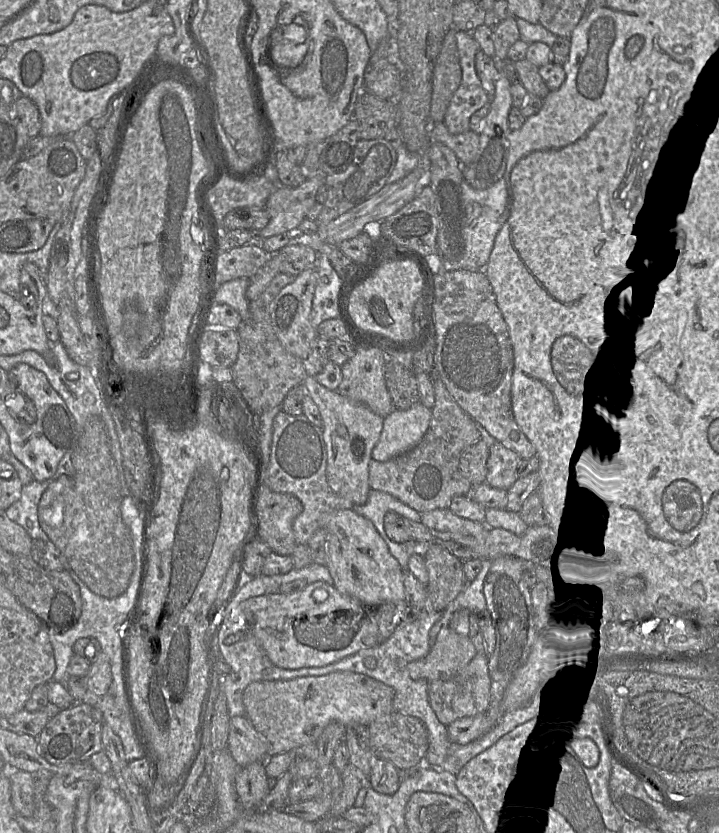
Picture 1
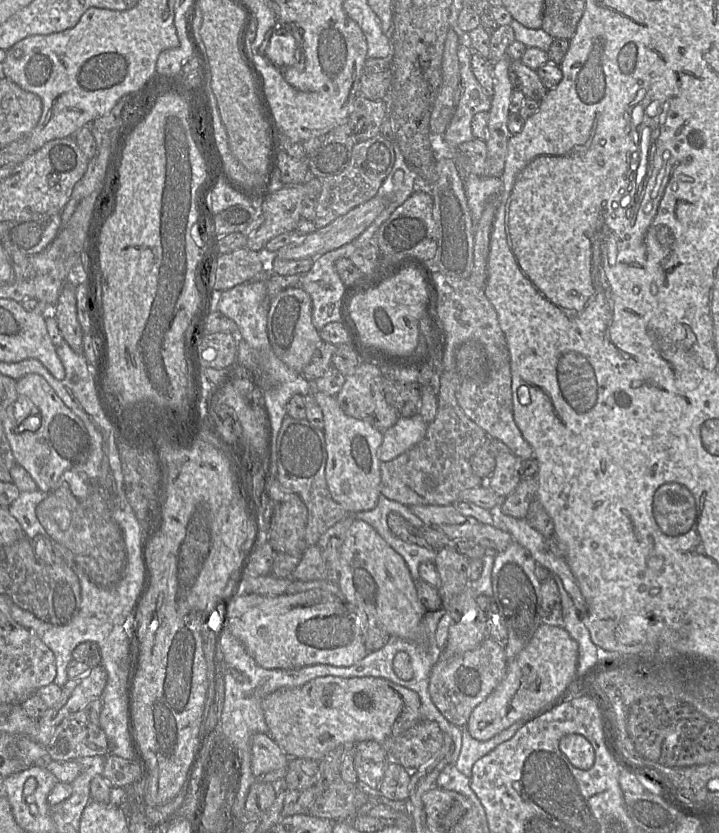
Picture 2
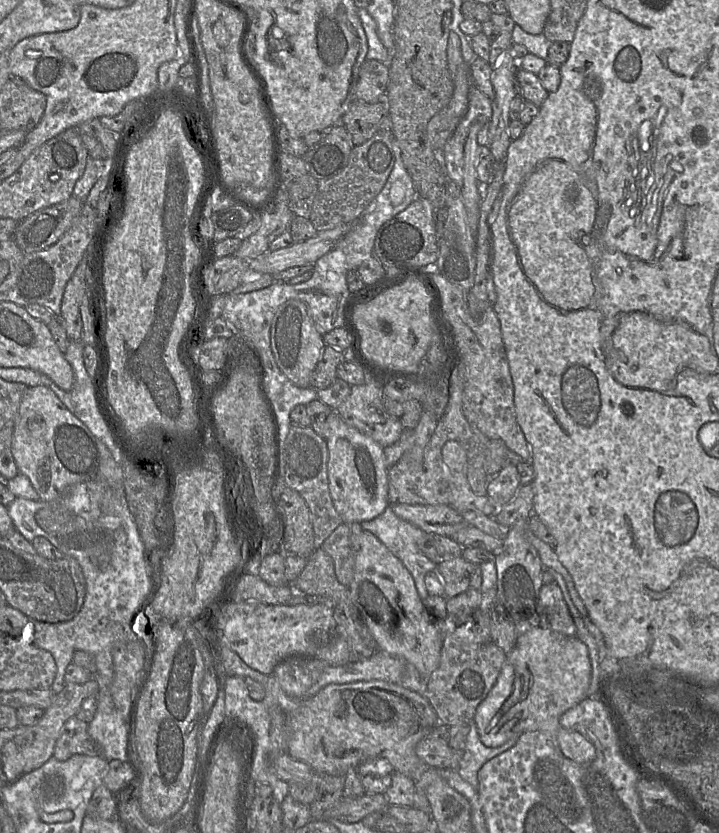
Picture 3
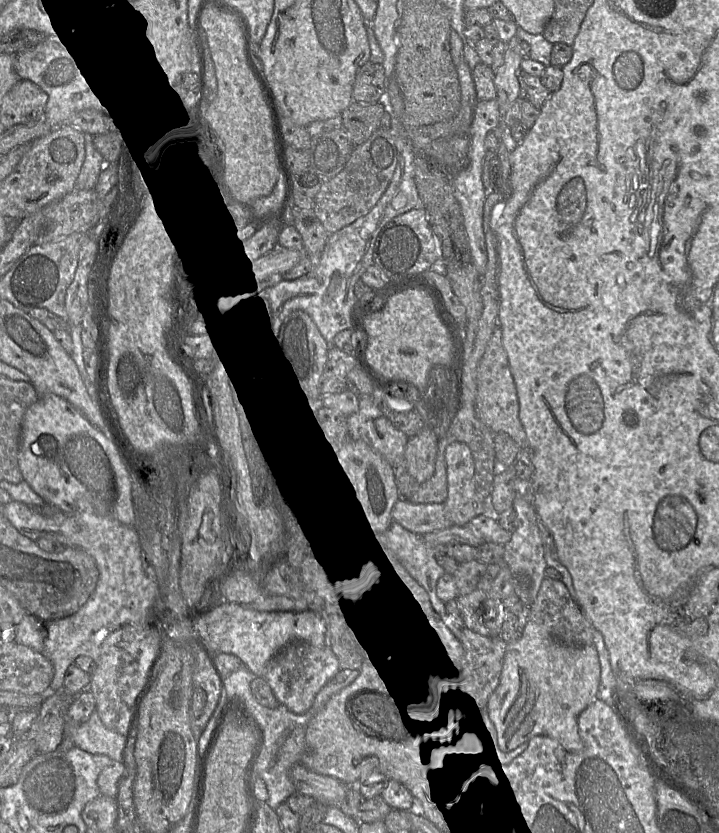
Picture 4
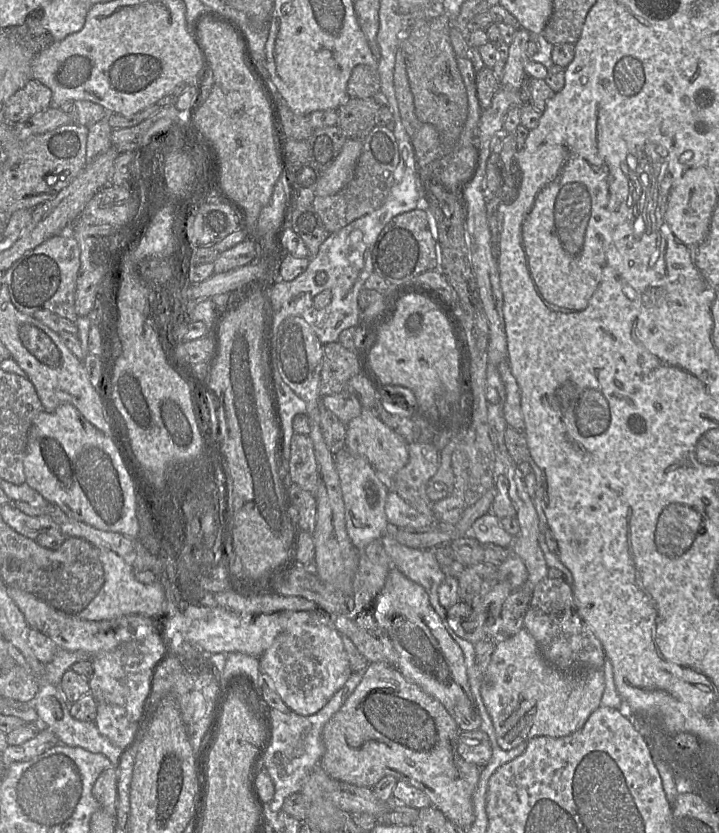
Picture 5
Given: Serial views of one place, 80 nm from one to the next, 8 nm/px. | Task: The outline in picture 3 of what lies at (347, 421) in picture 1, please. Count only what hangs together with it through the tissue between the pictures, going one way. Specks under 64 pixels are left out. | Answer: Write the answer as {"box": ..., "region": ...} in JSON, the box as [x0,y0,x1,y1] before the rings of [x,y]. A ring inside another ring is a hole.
{"box":[327,411,389,523],"region":[[[332,411],[327,417],[329,491],[333,504],[342,522],[361,523],[372,520],[383,513],[388,501],[389,465],[384,456],[384,447],[358,429],[349,426]]]}

